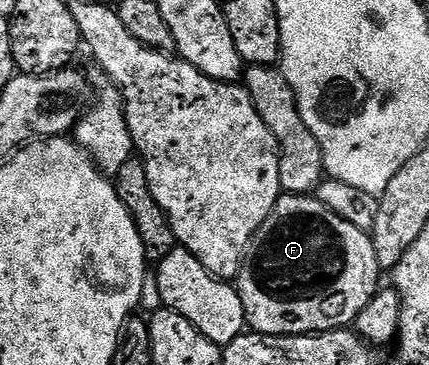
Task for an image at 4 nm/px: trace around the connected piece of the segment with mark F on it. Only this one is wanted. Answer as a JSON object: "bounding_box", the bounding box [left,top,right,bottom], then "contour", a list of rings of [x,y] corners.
{"bounding_box":[235,193,383,337],"contour":[[[290,193],[282,195],[278,199],[271,215],[267,215],[267,219],[263,219],[259,231],[255,231],[253,240],[249,242],[249,250],[245,253],[241,269],[235,278],[235,288],[239,299],[243,299],[245,323],[252,332],[290,337],[291,335],[305,335],[307,333],[326,333],[332,329],[344,329],[352,326],[357,320],[359,311],[363,311],[363,307],[367,307],[367,303],[371,303],[371,299],[377,294],[379,288],[377,280],[380,277],[383,277],[383,271],[377,265],[375,247],[370,234],[364,233],[359,227],[351,227],[351,223],[347,223],[347,219],[339,219],[339,215],[335,215],[335,211],[331,211],[322,201],[318,201],[316,196]]]}

